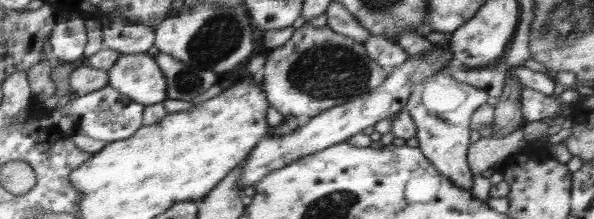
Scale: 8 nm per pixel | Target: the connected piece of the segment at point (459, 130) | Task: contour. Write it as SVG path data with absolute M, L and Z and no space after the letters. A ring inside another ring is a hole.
M439 73L417 84L405 108L417 129L418 148L445 177L461 188L473 188L473 173L468 163L468 148L474 138L471 120L477 108L492 101L487 92L477 86L457 81L448 74Z

